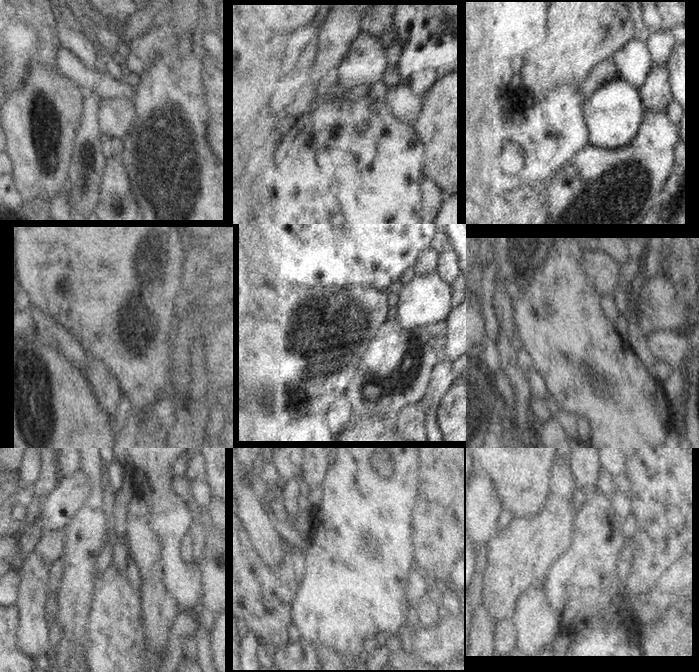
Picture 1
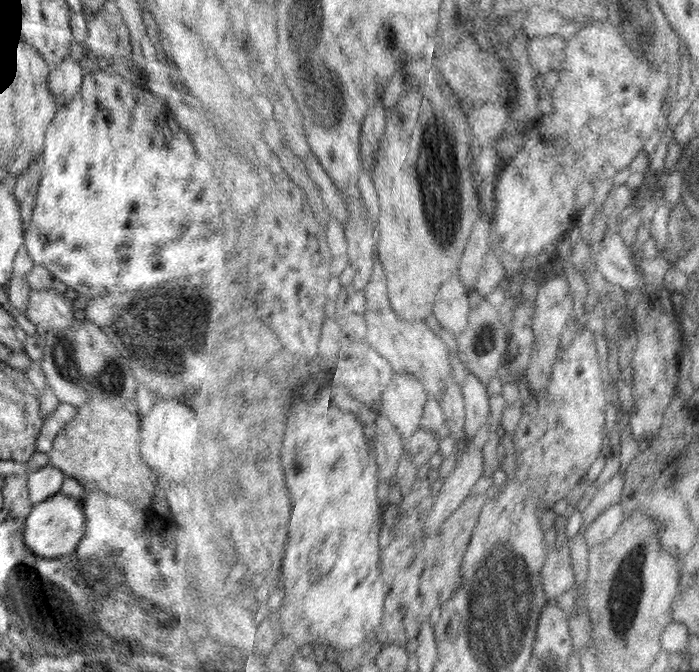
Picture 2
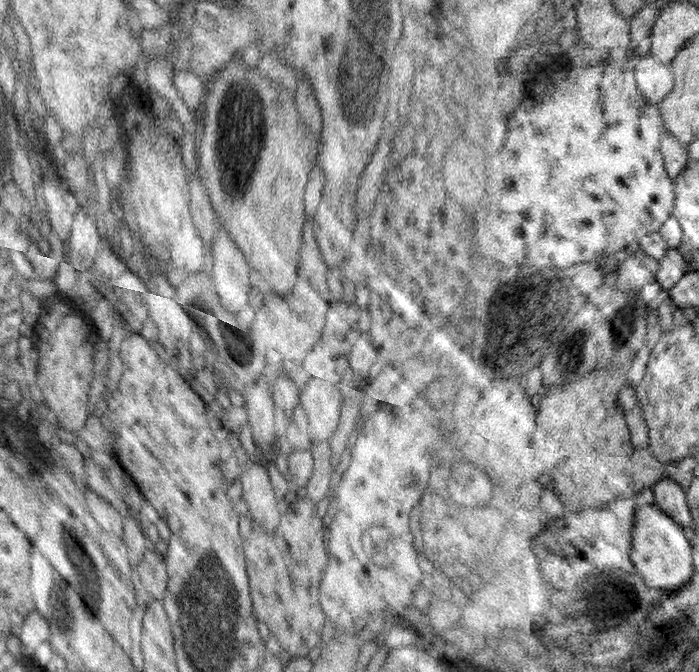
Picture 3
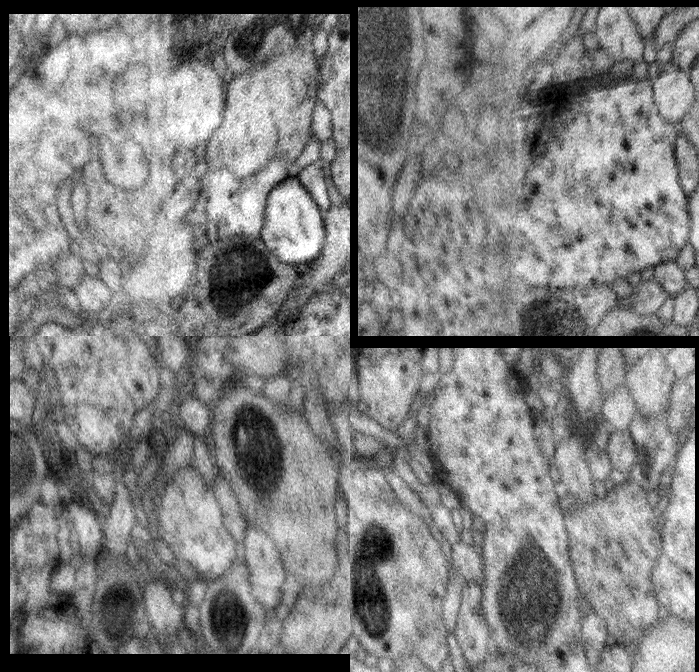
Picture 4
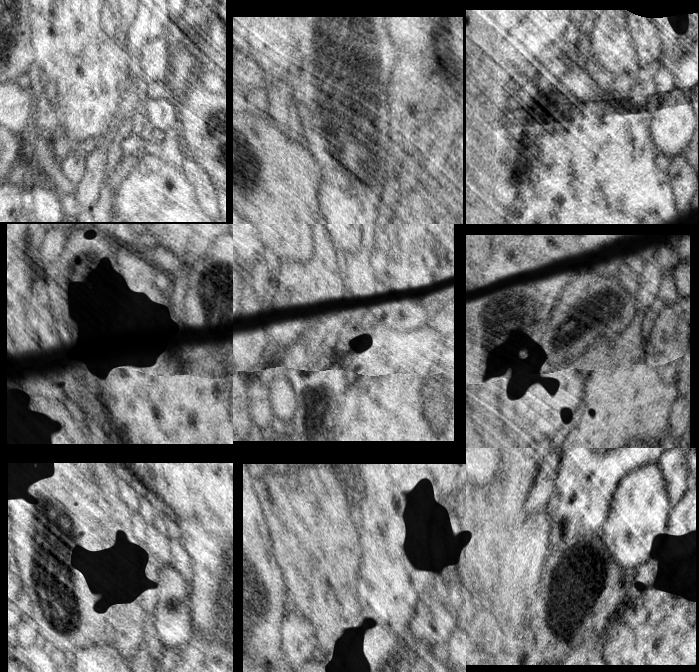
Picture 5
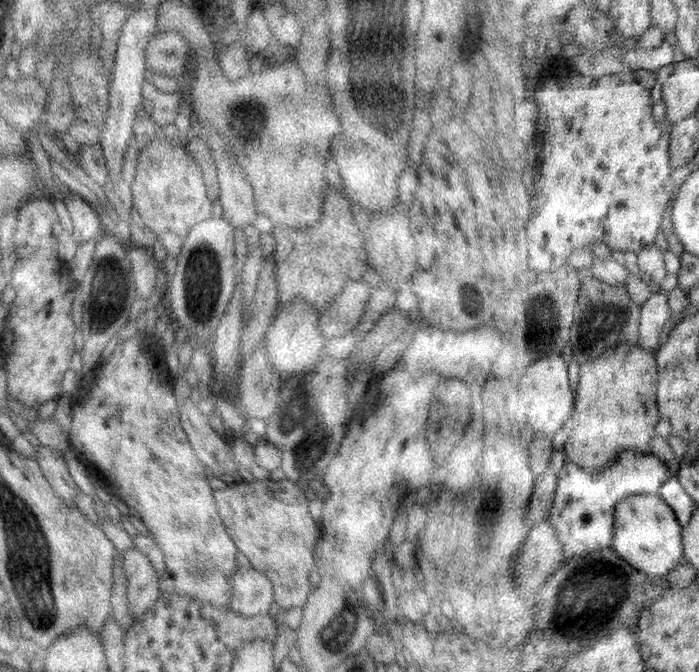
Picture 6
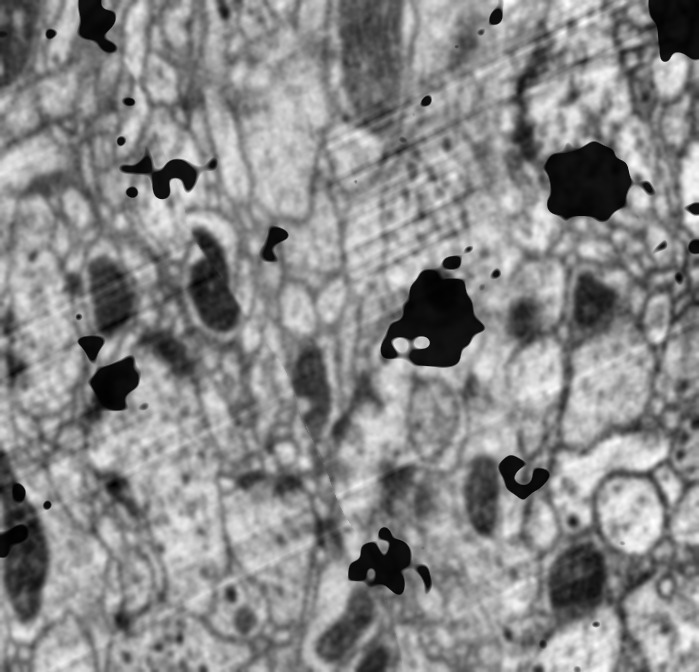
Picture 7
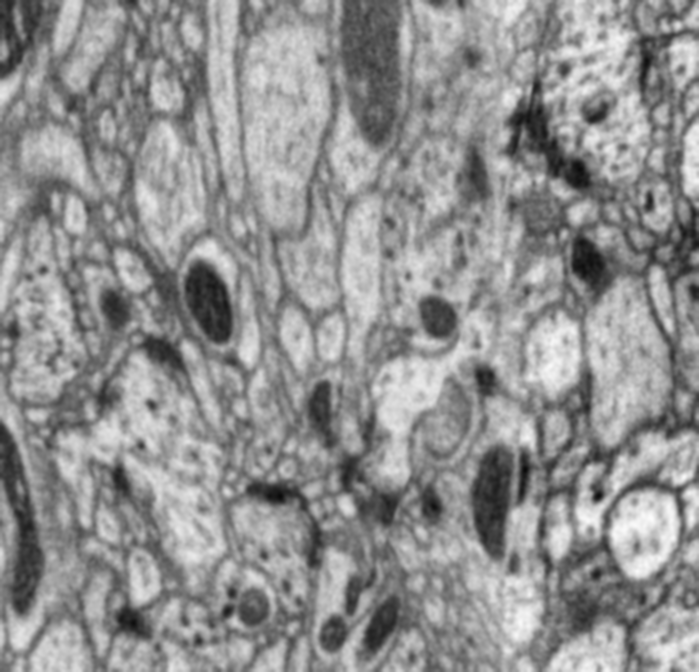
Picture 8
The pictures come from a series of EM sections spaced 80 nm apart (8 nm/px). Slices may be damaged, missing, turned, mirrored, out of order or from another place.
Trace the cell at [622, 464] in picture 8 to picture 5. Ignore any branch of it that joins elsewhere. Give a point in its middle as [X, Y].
[585, 490]

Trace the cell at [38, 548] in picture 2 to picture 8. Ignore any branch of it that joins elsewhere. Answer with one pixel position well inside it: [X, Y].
[645, 531]

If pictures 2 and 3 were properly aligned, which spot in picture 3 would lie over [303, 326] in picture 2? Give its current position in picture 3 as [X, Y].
[395, 342]

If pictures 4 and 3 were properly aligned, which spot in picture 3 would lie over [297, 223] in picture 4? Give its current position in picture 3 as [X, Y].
[667, 544]

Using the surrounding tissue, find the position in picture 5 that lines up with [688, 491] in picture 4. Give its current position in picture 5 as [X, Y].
[375, 480]

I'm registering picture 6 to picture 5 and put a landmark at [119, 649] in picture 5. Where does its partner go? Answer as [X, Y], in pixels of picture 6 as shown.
[95, 643]

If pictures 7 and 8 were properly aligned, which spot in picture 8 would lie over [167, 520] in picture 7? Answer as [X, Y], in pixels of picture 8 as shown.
[174, 524]

